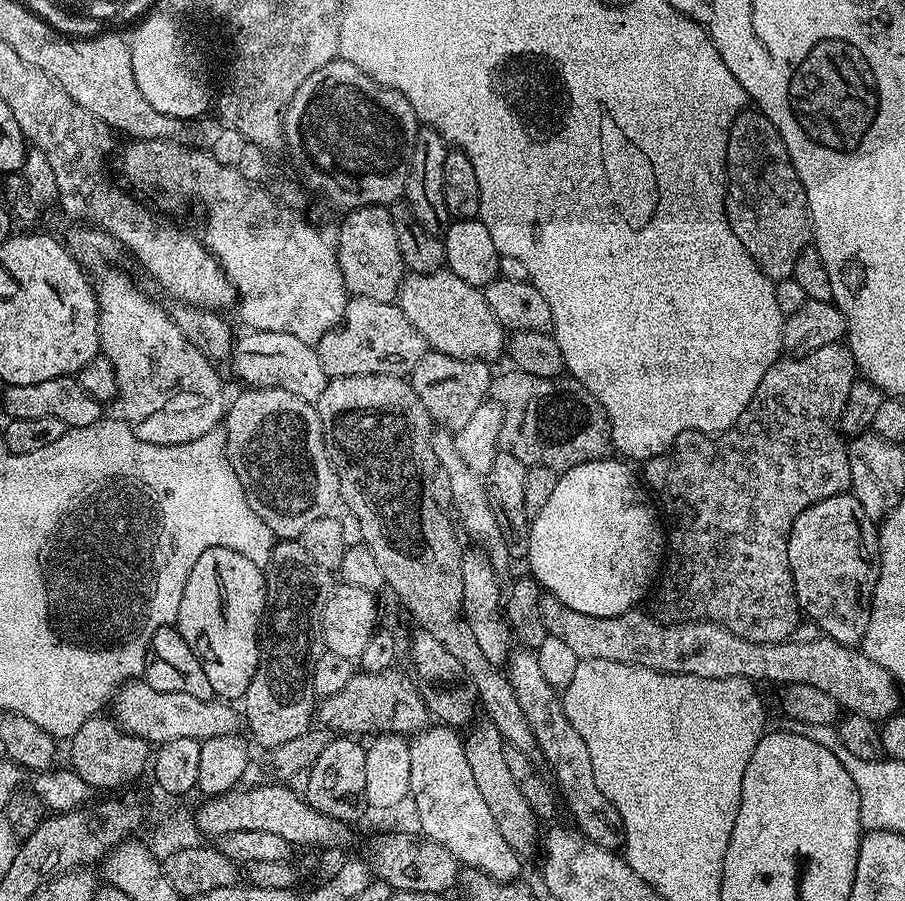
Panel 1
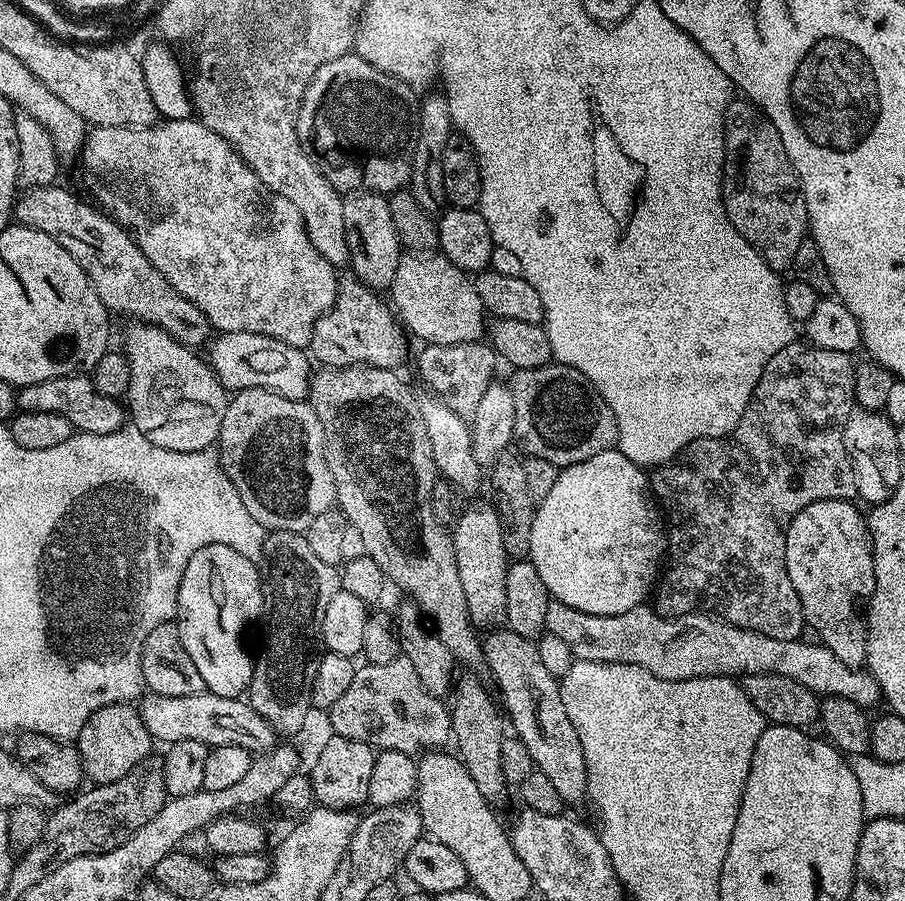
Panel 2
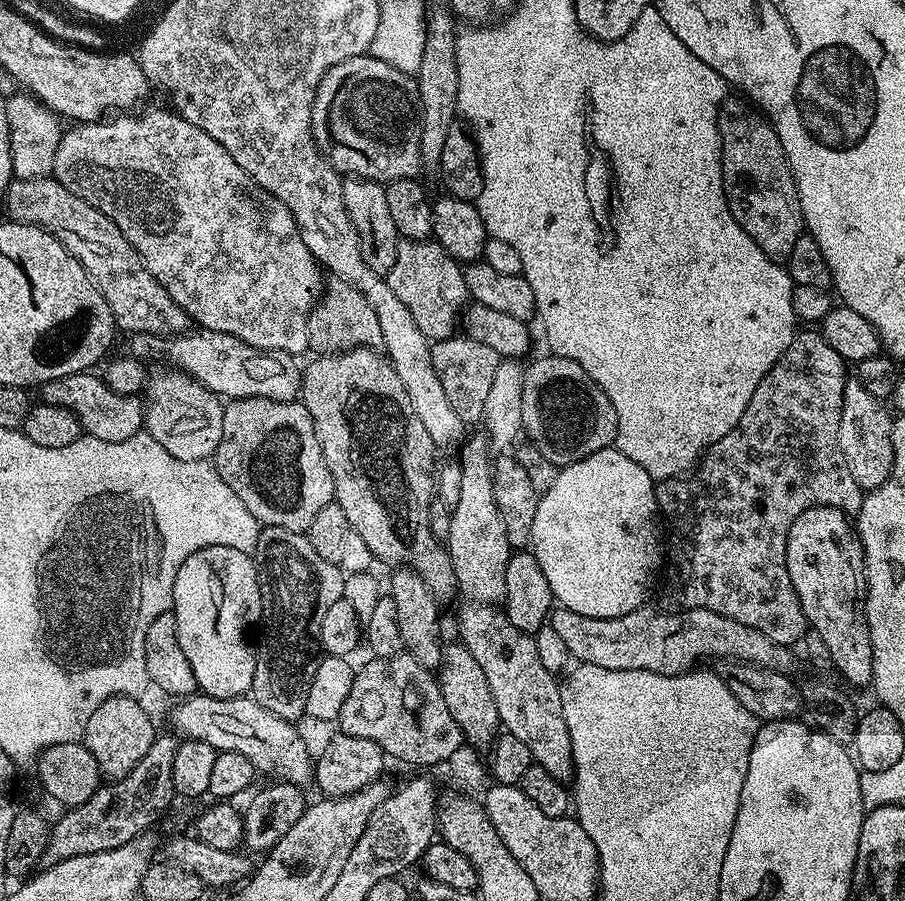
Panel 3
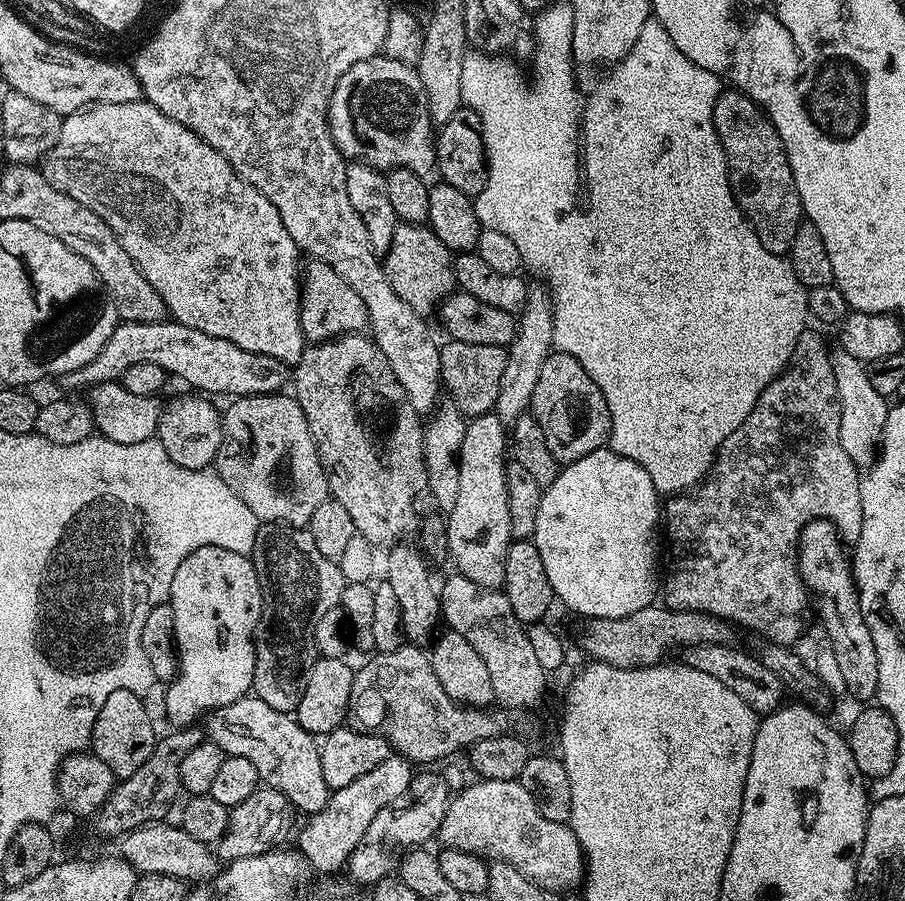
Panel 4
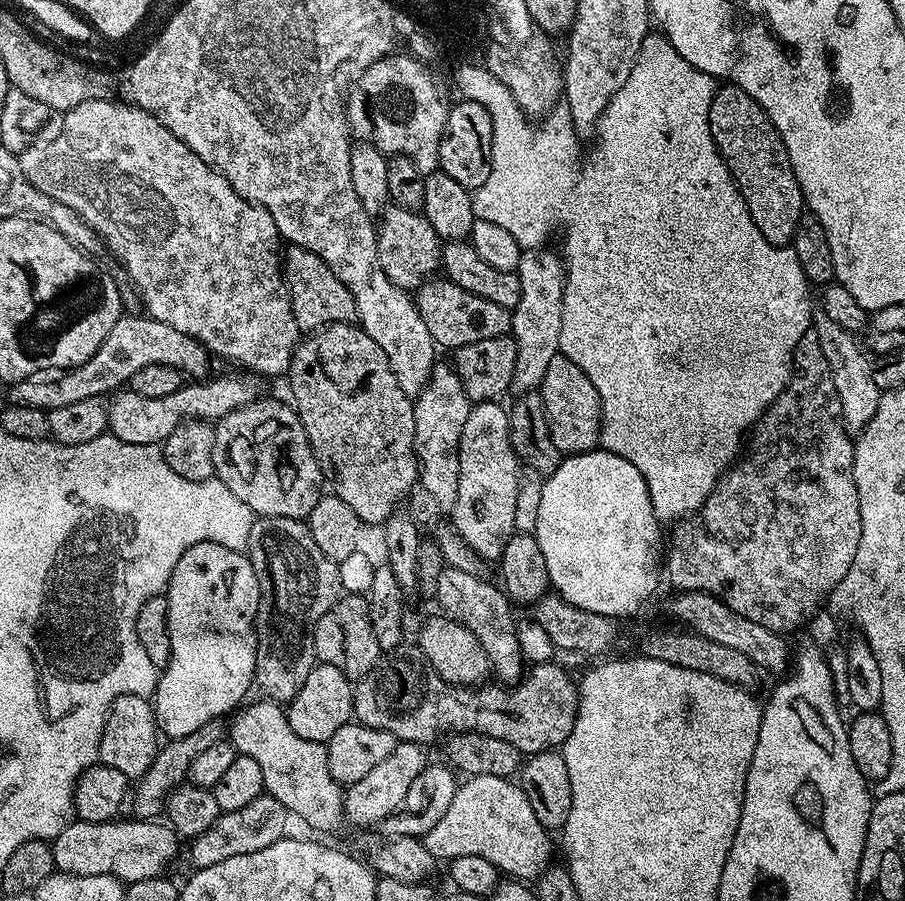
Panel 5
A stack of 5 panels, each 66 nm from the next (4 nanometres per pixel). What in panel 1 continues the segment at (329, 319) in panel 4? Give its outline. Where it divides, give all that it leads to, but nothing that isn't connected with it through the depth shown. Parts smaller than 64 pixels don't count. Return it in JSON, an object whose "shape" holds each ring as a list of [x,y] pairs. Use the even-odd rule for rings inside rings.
{"shape":[[[352,296],[344,318],[337,328],[331,328],[314,346],[322,370],[333,376],[357,376],[358,374],[386,374],[387,376],[411,377],[414,366],[422,362],[428,343],[410,326],[402,314],[399,303],[374,302],[374,298]]]}

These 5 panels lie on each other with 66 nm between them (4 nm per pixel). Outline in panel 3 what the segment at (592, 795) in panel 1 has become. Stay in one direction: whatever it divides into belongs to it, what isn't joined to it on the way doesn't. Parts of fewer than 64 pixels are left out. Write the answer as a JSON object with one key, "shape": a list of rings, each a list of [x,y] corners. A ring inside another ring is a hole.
{"shape":[[[464,602],[460,608],[460,617],[456,620],[456,628],[460,631],[459,643],[474,654],[478,666],[482,666],[482,674],[486,674],[486,682],[490,686],[490,694],[494,694],[494,702],[498,706],[498,714],[503,731],[507,735],[518,738],[518,742],[526,742],[533,761],[540,764],[554,778],[568,782],[574,775],[572,766],[572,743],[570,730],[566,730],[566,718],[562,718],[562,694],[557,677],[538,659],[538,646],[529,633],[518,630],[514,622],[504,612],[503,607],[495,604],[478,604]]]}

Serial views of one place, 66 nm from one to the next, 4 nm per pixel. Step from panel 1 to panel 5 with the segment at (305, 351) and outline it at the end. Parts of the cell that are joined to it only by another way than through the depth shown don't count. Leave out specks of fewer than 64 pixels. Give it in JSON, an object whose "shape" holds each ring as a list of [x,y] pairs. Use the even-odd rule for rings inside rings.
{"shape":[[[140,314],[121,315],[120,320],[114,322],[114,330],[106,334],[106,342],[102,342],[102,346],[98,346],[95,354],[86,362],[82,362],[82,366],[38,370],[38,374],[30,374],[30,378],[22,378],[17,384],[11,385],[7,389],[9,396],[7,399],[13,404],[51,410],[58,406],[70,406],[70,402],[82,402],[86,398],[95,396],[104,398],[123,389],[134,378],[134,374],[145,366],[174,366],[188,378],[204,378],[209,375],[210,353],[204,345],[190,338],[190,334],[182,334],[182,330],[174,330],[174,326],[166,326],[166,322],[158,322],[147,314],[136,315]]]}

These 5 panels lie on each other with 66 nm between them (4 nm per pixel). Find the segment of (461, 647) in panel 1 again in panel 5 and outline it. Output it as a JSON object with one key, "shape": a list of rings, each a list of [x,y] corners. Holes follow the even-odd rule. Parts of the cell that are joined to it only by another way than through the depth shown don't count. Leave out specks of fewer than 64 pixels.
{"shape":[[[355,323],[329,324],[327,328],[321,328],[305,335],[297,343],[292,355],[292,365],[289,366],[286,373],[287,380],[289,386],[292,387],[291,403],[294,405],[298,415],[300,415],[300,421],[308,435],[312,452],[320,464],[323,479],[327,483],[329,480],[332,483],[331,491],[335,496],[342,498],[342,502],[346,502],[346,506],[350,506],[350,510],[354,510],[354,514],[358,514],[361,525],[383,525],[392,517],[392,513],[405,503],[404,495],[412,487],[414,489],[417,487],[418,473],[416,471],[416,447],[414,446],[414,410],[412,409],[414,400],[413,397],[405,394],[402,386],[398,386],[398,378],[394,378],[394,374],[390,370],[390,362],[386,358],[386,354],[382,354],[382,346],[378,346],[378,342],[374,342],[374,338],[370,338],[370,334],[366,334],[363,328]]]}

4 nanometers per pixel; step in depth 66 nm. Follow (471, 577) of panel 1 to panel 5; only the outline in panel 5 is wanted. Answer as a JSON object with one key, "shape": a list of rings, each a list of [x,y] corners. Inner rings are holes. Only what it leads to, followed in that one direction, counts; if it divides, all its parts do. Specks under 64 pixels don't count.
{"shape":[[[481,400],[473,403],[470,414],[466,418],[466,426],[462,426],[460,439],[460,473],[458,474],[458,502],[454,502],[450,513],[450,523],[456,533],[484,560],[499,561],[502,550],[506,550],[506,542],[516,532],[514,526],[514,498],[518,496],[518,482],[522,465],[510,442],[510,422],[508,408],[495,400]]]}

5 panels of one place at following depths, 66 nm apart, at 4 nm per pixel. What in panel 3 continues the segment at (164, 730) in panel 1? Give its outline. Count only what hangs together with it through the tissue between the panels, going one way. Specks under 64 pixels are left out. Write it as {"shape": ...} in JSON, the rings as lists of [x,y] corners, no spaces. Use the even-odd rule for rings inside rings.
{"shape":[[[193,694],[181,699],[172,708],[168,720],[172,723],[171,731],[185,740],[206,742],[214,746],[217,752],[237,752],[256,767],[257,773],[264,772],[273,781],[284,781],[296,785],[307,785],[314,776],[314,756],[308,753],[308,744],[300,737],[297,725],[291,720],[278,718],[270,714],[266,706],[258,706],[251,695],[234,698],[214,698],[203,694]]]}

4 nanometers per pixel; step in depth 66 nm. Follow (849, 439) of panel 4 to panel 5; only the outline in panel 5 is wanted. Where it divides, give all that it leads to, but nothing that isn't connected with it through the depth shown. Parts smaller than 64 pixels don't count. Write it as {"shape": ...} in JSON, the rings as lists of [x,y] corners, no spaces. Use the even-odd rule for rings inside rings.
{"shape":[[[823,314],[817,315],[814,320],[814,331],[818,334],[818,343],[822,346],[826,366],[830,366],[830,378],[834,378],[834,390],[838,390],[838,398],[842,402],[844,427],[859,430],[876,417],[878,402],[882,395],[882,389],[874,386],[873,361],[862,344],[860,349],[860,344],[856,341],[859,339],[842,326],[838,326],[838,322],[832,321],[831,318]]]}

